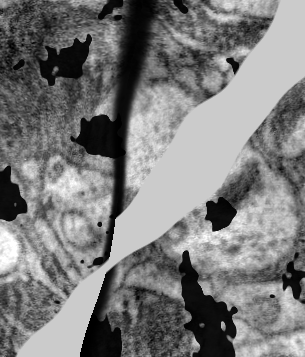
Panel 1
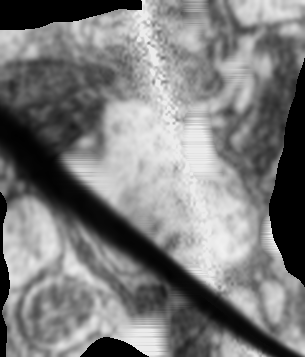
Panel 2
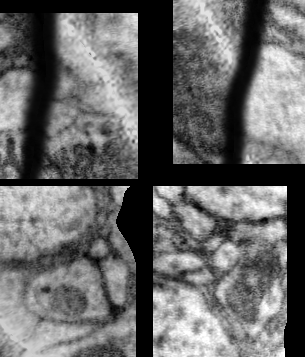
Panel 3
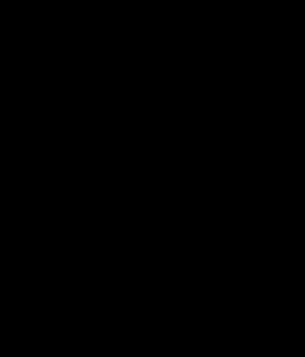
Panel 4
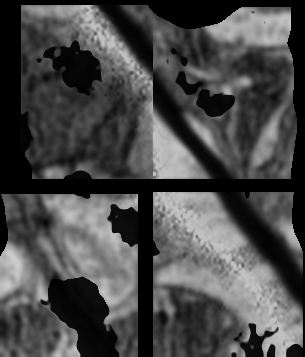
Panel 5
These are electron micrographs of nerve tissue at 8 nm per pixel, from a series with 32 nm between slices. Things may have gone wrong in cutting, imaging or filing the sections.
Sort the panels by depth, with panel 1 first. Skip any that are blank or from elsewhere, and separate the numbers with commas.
1, 5, 2, 3

